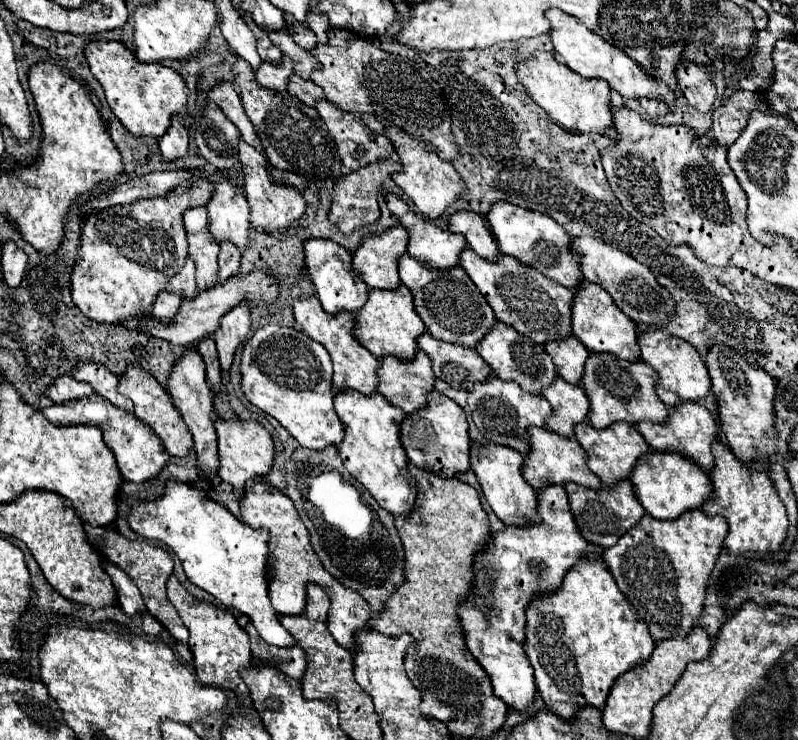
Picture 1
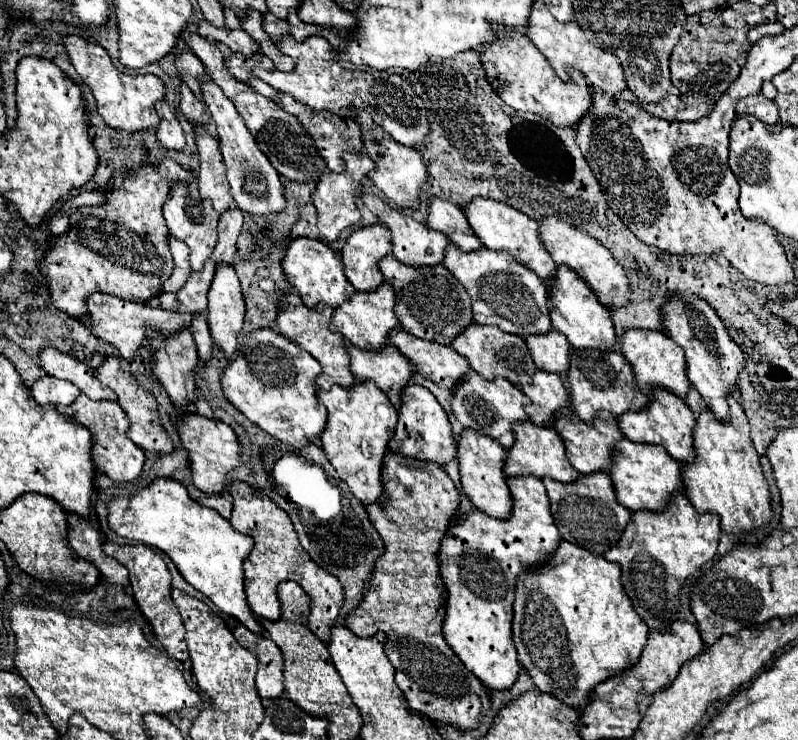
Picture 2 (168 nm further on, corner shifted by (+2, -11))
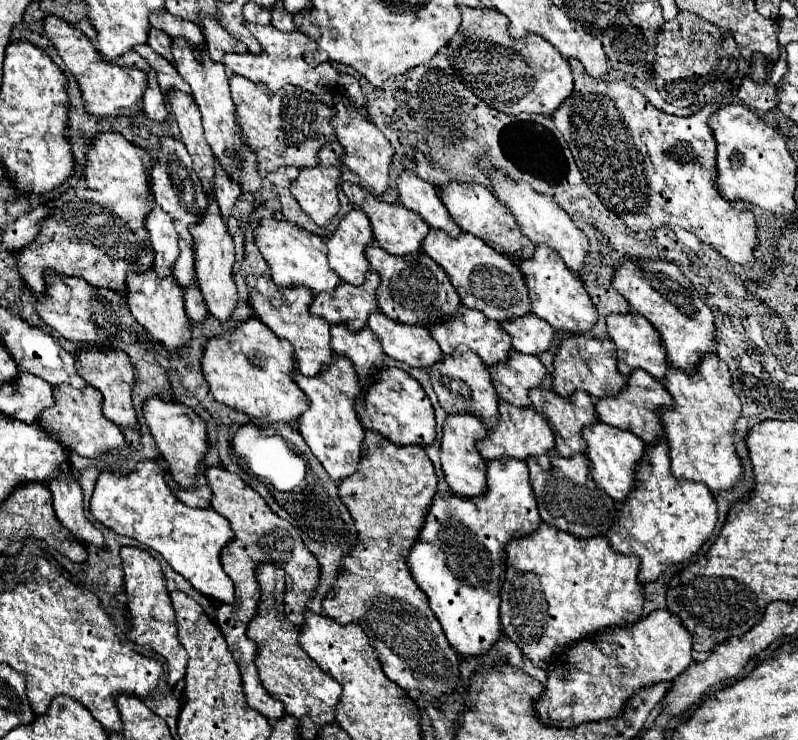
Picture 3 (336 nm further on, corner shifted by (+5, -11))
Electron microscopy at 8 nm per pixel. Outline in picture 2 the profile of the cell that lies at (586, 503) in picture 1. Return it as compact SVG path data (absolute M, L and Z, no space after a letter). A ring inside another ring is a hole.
M583 474L573 484L561 484L555 480L543 480L543 484L547 488L547 496L551 502L553 520L563 540L587 548L595 554L605 554L619 542L625 526L631 520L631 512L617 502L609 474Z

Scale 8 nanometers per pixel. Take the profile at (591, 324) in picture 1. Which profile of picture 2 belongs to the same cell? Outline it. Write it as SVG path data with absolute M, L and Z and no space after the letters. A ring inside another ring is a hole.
M565 264L557 266L555 276L549 282L549 316L557 332L565 334L573 348L599 348L613 350L615 332L611 324L609 310L597 300L597 296L587 288L587 284Z

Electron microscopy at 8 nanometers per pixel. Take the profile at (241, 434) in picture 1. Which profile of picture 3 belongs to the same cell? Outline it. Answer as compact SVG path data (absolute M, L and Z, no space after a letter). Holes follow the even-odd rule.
M160 398L146 400L144 418L146 418L146 424L150 426L150 432L156 440L156 446L158 446L162 458L168 462L168 472L172 474L172 478L182 488L192 488L196 484L200 464L204 462L206 452L210 448L206 422L196 412L192 412L192 408L178 404L178 402L164 402Z

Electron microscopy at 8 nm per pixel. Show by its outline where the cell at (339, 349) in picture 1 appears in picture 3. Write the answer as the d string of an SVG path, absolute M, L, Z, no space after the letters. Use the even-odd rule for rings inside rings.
M248 276L248 292L254 314L278 336L288 340L294 346L298 372L304 376L318 376L322 370L330 366L332 348L330 348L330 324L310 314L310 304L314 294L308 288L294 288L294 292L282 292L282 288L274 286L270 276Z

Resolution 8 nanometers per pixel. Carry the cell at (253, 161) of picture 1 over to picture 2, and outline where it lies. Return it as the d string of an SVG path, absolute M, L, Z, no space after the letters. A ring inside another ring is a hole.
M201 76L201 90L203 90L207 110L211 112L211 118L217 124L219 150L223 156L223 164L227 168L227 180L231 184L233 200L243 212L249 212L251 216L261 216L261 214L269 216L281 212L287 204L281 178L277 170L269 164L269 158L257 148L257 142L253 140L249 128L245 126L243 118L235 110L233 102L223 94L223 90L209 76Z

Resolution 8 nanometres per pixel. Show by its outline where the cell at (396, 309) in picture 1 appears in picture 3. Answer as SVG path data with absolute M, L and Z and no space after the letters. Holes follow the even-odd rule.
M370 270L362 286L342 282L334 292L326 292L326 296L316 296L310 312L328 320L330 324L344 324L350 332L360 332L368 326L370 314L378 312L378 286L380 276Z

